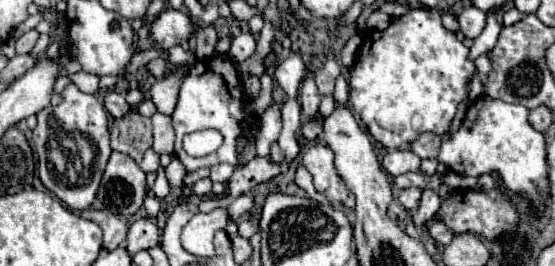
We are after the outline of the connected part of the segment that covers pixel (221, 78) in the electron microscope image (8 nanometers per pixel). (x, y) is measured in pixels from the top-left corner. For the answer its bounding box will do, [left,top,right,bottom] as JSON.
[172,55,248,173]

